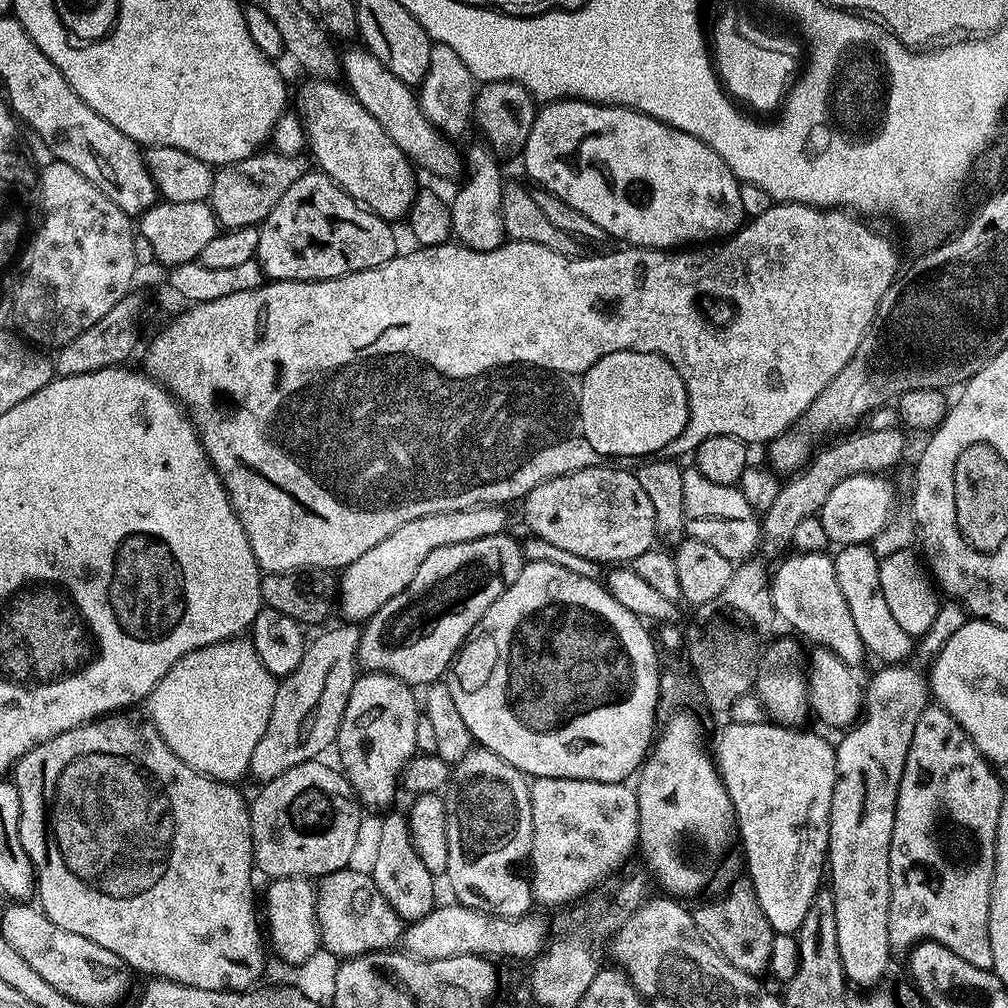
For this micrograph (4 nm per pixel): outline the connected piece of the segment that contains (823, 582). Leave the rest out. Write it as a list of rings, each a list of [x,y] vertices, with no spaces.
[[[827,551],[791,554],[771,573],[772,601],[777,617],[796,628],[797,637],[805,636],[814,646],[838,654],[842,662],[859,666],[866,660],[862,638],[850,619],[850,609],[838,586],[838,574],[834,574],[834,559]]]

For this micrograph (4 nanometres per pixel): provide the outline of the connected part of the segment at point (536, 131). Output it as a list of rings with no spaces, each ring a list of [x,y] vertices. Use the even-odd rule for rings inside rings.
[[[569,98],[566,100],[553,100],[545,103],[536,113],[536,121],[530,130],[530,138],[526,138],[526,146],[522,153],[524,172],[545,192],[553,192],[562,202],[574,206],[574,210],[582,210],[590,222],[598,222],[602,226],[605,237],[613,236],[616,240],[624,240],[629,245],[637,248],[667,248],[679,249],[681,246],[691,245],[693,242],[712,242],[717,238],[731,236],[745,223],[746,217],[742,210],[742,194],[740,193],[741,181],[737,180],[733,172],[728,169],[728,164],[706,146],[698,138],[678,130],[674,126],[664,124],[644,112],[636,112],[632,108],[620,108],[616,104],[591,104],[588,100]]]

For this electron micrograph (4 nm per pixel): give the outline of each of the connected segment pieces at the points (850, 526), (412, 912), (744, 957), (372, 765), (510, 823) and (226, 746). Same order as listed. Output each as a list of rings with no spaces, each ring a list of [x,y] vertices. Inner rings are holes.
[[[862,472],[857,476],[846,478],[830,490],[830,498],[826,498],[826,506],[822,506],[819,518],[822,530],[826,530],[829,541],[833,545],[868,544],[875,541],[876,535],[889,527],[892,507],[896,504],[896,492],[892,489],[889,477],[884,474]]]
[[[392,810],[380,824],[380,833],[376,836],[376,857],[372,860],[370,875],[372,881],[382,890],[386,902],[394,906],[394,910],[405,922],[420,920],[437,907],[436,884],[432,872],[426,870],[426,862],[418,854],[412,841],[412,831],[408,825],[408,817],[403,811]]]
[[[741,878],[734,881],[725,896],[708,900],[697,908],[693,907],[691,914],[706,942],[710,942],[710,946],[714,946],[714,950],[718,950],[718,954],[722,954],[726,962],[757,978],[763,977],[763,972],[769,971],[774,933],[770,922],[766,922],[766,914],[762,914],[762,906],[758,906],[751,880]]]
[[[369,671],[357,675],[350,690],[334,748],[340,751],[339,767],[344,777],[365,809],[393,807],[396,784],[398,788],[409,760],[417,755],[415,735],[421,713],[417,693],[415,696],[412,692],[415,692],[413,685],[402,682],[397,676]]]
[[[473,746],[469,752],[460,760],[457,760],[451,769],[450,791],[447,793],[446,803],[448,805],[448,845],[450,846],[450,858],[448,859],[448,871],[446,873],[446,881],[452,887],[452,892],[457,901],[465,904],[467,908],[473,908],[479,912],[487,912],[489,916],[501,916],[502,918],[510,918],[517,920],[519,916],[529,915],[533,911],[534,897],[532,894],[532,885],[527,875],[519,876],[515,872],[516,864],[520,864],[529,859],[532,851],[532,811],[530,810],[530,780],[524,773],[520,772],[514,766],[510,766],[510,762],[503,760],[498,754],[494,754],[489,748]]]
[[[237,638],[235,640],[223,640],[222,642],[214,642],[210,646],[196,648],[190,654],[186,654],[181,658],[154,686],[154,690],[146,701],[146,707],[148,707],[146,712],[154,722],[156,729],[162,734],[166,746],[170,746],[170,750],[174,750],[174,754],[178,754],[178,758],[182,758],[182,762],[186,762],[186,766],[198,770],[203,776],[213,776],[215,780],[240,782],[236,780],[249,775],[248,767],[250,766],[250,758],[254,754],[254,746],[258,746],[258,742],[262,739],[262,734],[266,734],[266,726],[270,722],[270,710],[274,710],[277,683],[277,677],[272,676],[270,670],[266,670],[266,666],[262,664],[262,658],[254,650],[251,639]]]

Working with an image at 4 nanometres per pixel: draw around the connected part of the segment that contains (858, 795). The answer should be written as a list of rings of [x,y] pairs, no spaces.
[[[901,662],[899,664],[889,664],[881,667],[881,672],[876,672],[872,676],[872,681],[867,681],[864,688],[864,706],[862,715],[851,728],[843,733],[840,744],[835,745],[836,749],[836,781],[834,782],[834,798],[830,806],[830,818],[828,819],[828,854],[826,857],[826,876],[832,885],[830,891],[834,898],[834,922],[838,922],[838,954],[842,962],[844,979],[849,985],[857,984],[860,990],[868,990],[884,976],[884,971],[888,968],[888,959],[894,956],[890,946],[890,842],[892,841],[892,831],[894,830],[894,818],[896,817],[896,803],[898,802],[898,790],[902,782],[902,774],[906,766],[906,758],[910,750],[910,742],[914,738],[914,726],[918,726],[918,718],[923,714],[925,708],[930,704],[930,689],[925,669],[920,669],[913,662]]]

